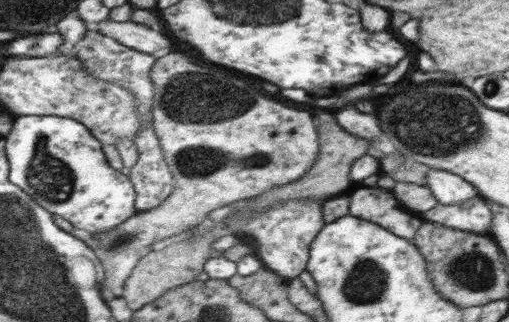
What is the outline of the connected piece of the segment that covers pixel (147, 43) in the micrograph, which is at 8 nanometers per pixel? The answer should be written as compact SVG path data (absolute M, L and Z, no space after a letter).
M102 20L93 28L110 38L116 39L124 46L147 56L156 50L162 50L162 48L166 50L169 47L168 40L160 33L160 30L150 30L150 28L144 28L140 24Z

